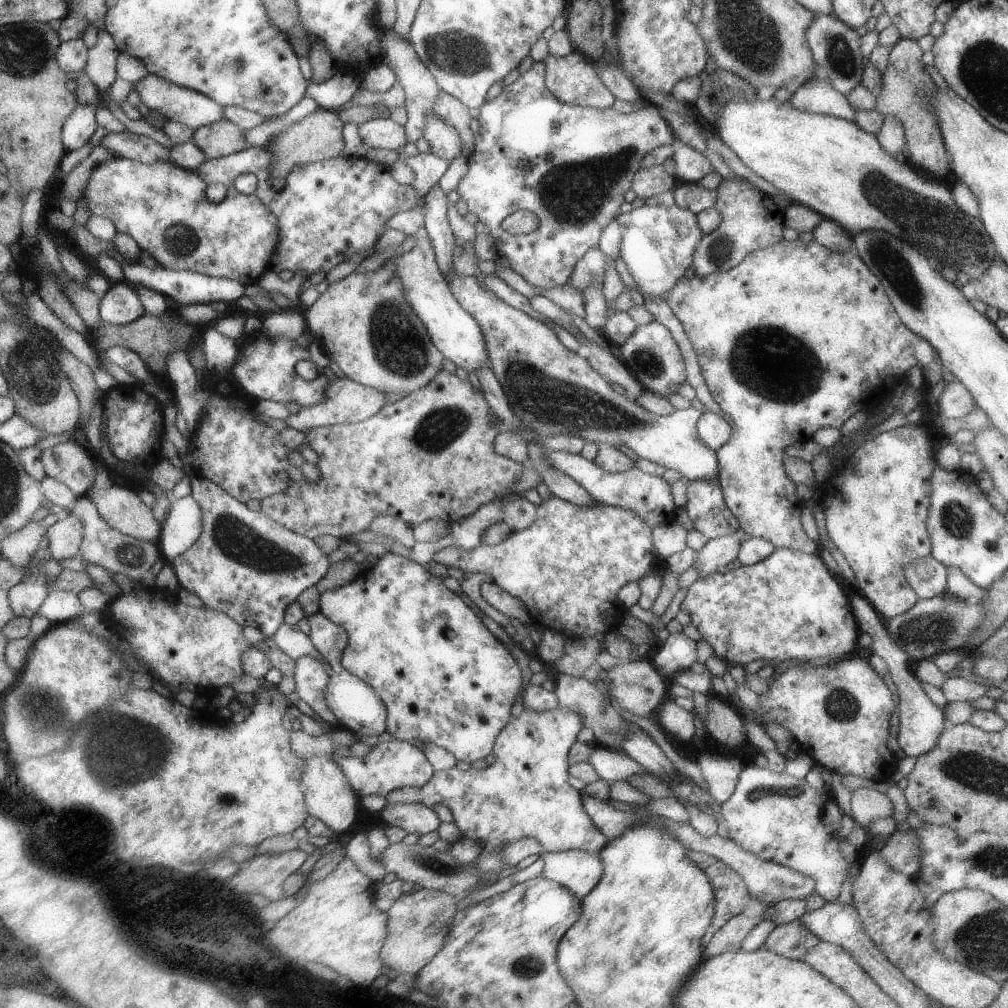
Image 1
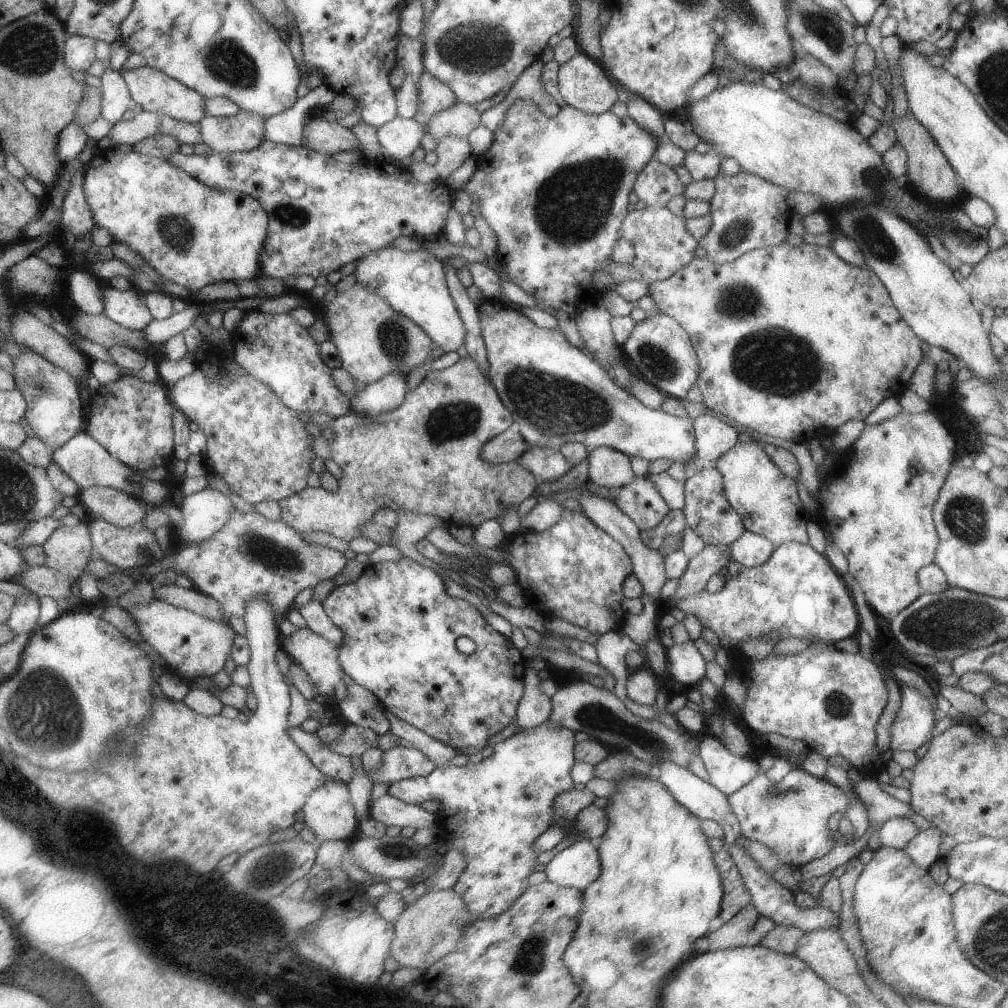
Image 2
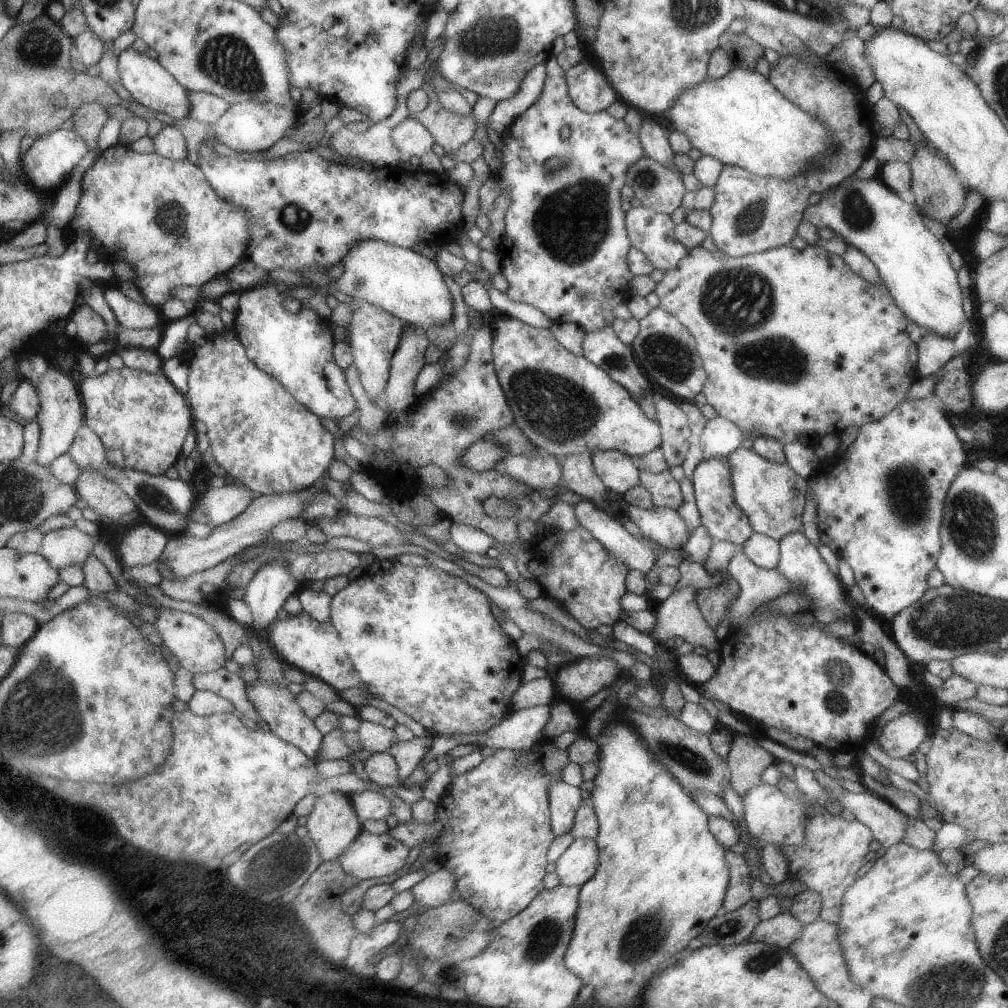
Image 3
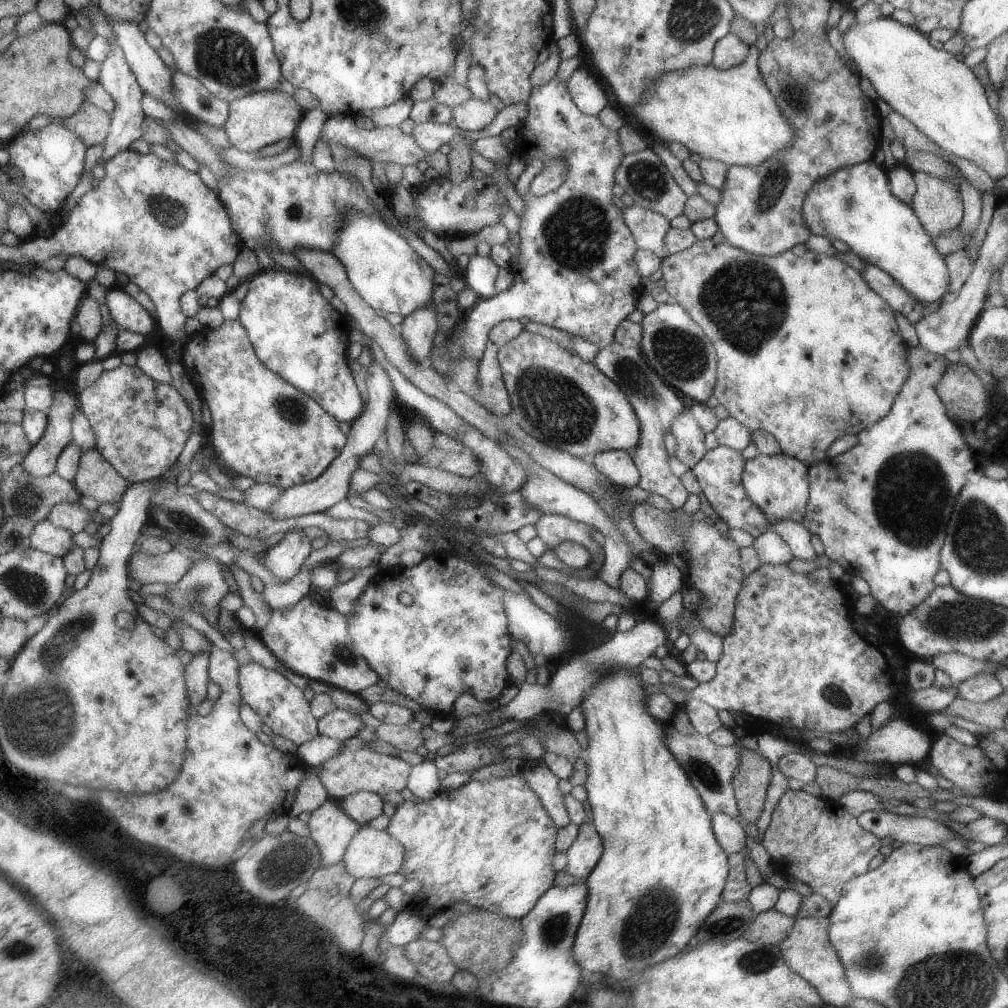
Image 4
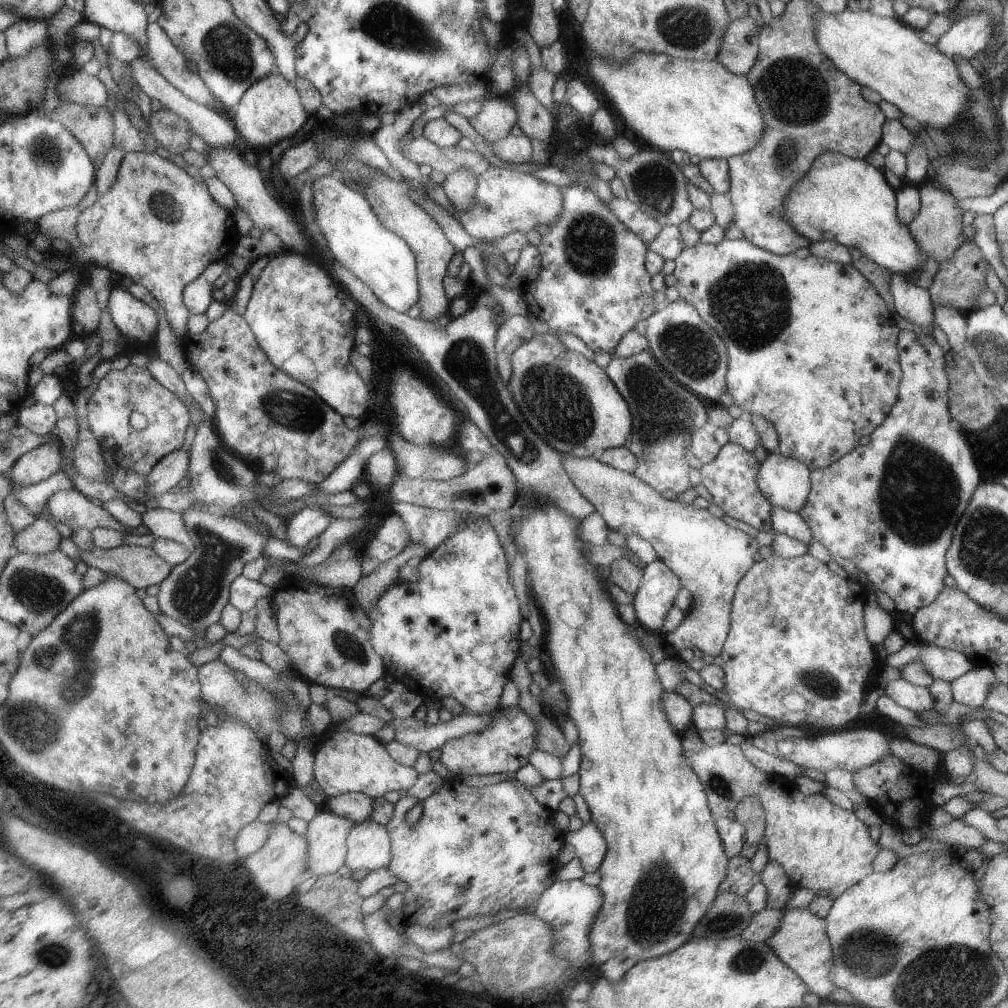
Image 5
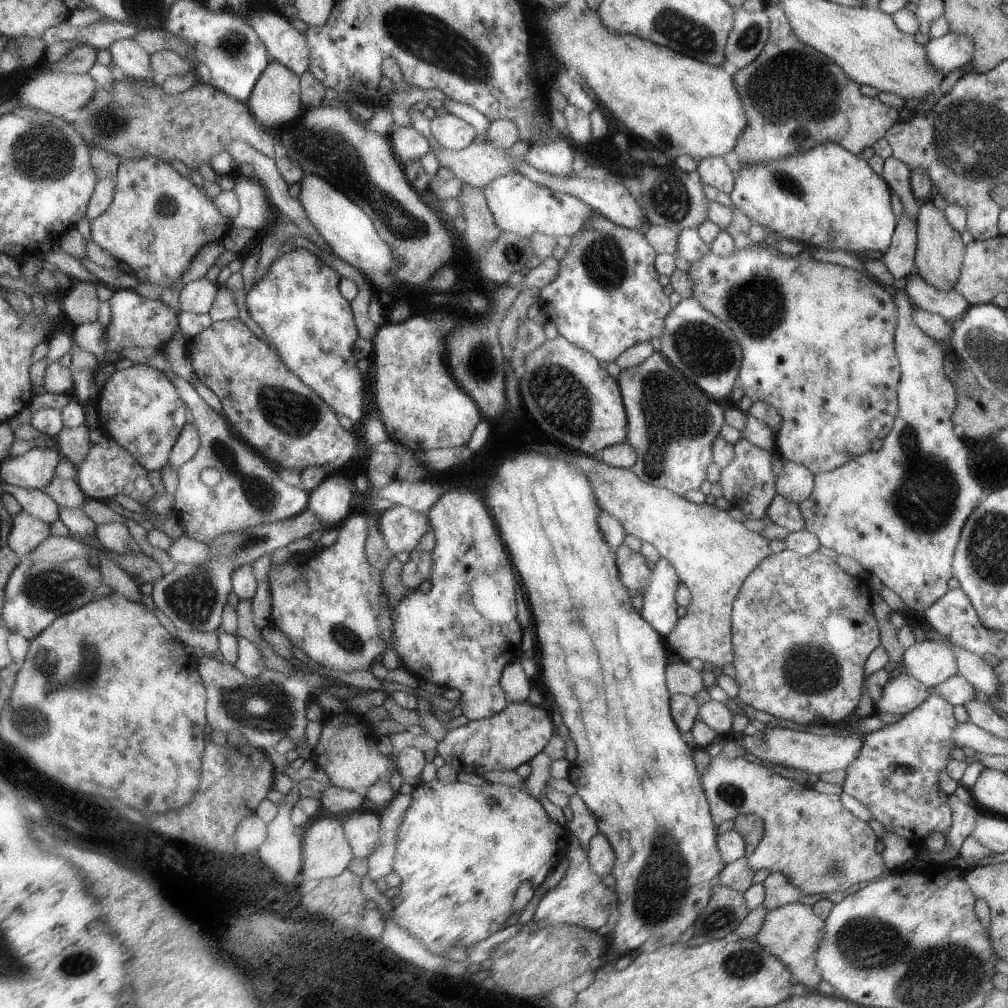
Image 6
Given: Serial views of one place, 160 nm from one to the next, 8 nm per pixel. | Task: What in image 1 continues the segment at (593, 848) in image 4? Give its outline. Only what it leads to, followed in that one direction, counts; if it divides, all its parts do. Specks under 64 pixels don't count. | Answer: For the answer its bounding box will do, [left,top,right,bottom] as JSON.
[540,850,605,900]

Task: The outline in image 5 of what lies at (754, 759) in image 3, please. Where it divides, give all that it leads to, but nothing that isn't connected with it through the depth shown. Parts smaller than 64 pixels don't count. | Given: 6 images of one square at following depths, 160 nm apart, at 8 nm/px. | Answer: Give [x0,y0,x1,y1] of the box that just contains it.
[732,797,767,860]

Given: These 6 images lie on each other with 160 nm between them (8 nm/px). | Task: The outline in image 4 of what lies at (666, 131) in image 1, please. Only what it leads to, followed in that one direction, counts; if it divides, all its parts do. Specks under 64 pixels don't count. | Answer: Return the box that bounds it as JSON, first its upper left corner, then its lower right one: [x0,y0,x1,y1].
[463,76,643,360]

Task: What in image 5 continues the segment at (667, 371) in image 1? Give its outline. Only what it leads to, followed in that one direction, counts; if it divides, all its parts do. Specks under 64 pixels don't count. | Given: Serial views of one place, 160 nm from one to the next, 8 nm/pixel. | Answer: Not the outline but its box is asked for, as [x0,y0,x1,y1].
[645,299,729,402]

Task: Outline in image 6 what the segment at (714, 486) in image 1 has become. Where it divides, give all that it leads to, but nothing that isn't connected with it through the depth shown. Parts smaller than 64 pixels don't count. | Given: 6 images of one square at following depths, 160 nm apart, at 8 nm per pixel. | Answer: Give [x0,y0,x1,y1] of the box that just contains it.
[718,438,777,519]

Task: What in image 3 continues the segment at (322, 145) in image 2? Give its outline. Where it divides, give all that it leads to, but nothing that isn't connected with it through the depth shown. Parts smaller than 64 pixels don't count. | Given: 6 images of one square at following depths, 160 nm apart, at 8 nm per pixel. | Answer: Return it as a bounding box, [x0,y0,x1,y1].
[331,38,446,167]

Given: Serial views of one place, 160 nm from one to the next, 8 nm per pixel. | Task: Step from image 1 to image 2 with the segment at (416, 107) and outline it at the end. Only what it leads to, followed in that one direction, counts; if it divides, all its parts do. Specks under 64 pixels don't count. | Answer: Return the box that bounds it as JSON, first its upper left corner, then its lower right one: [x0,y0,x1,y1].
[416,70,458,130]

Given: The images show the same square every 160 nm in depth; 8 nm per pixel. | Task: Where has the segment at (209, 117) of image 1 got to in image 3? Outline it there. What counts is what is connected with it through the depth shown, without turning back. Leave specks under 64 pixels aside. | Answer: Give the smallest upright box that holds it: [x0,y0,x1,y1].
[121,47,193,120]

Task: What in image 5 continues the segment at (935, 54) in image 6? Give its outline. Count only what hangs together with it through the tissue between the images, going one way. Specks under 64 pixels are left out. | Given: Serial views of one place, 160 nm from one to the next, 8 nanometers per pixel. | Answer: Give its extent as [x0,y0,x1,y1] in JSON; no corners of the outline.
[936,12,994,60]

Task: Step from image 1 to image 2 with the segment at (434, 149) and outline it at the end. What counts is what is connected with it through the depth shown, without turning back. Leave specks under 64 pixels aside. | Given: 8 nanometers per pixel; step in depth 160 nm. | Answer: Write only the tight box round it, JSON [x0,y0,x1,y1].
[435,135,474,180]

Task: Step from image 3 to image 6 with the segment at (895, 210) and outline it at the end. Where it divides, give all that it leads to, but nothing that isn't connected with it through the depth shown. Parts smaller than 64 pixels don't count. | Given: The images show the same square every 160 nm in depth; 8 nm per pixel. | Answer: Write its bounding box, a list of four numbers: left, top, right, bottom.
[723,141,897,253]

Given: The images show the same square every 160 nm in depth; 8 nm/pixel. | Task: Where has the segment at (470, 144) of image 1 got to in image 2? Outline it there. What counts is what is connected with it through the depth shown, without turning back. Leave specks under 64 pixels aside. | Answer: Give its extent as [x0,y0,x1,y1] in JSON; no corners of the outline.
[426,101,481,139]

